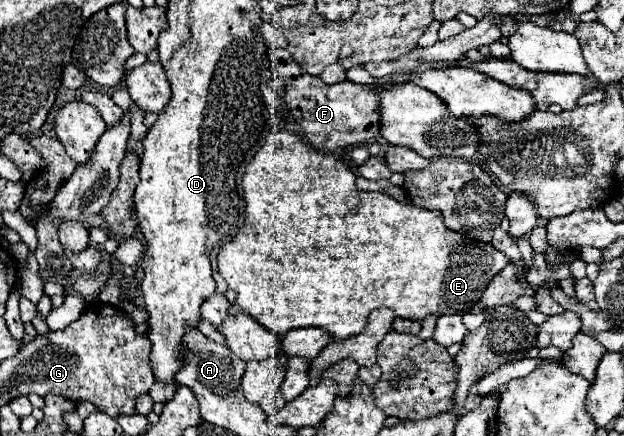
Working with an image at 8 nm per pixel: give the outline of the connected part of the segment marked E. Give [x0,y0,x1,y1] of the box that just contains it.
[217,130,509,340]

